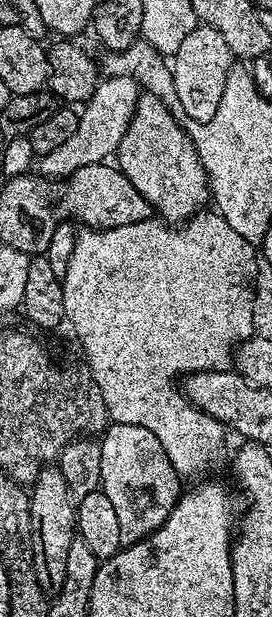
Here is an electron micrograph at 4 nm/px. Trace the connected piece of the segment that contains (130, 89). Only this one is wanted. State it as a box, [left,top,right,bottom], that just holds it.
[36,75,138,180]

